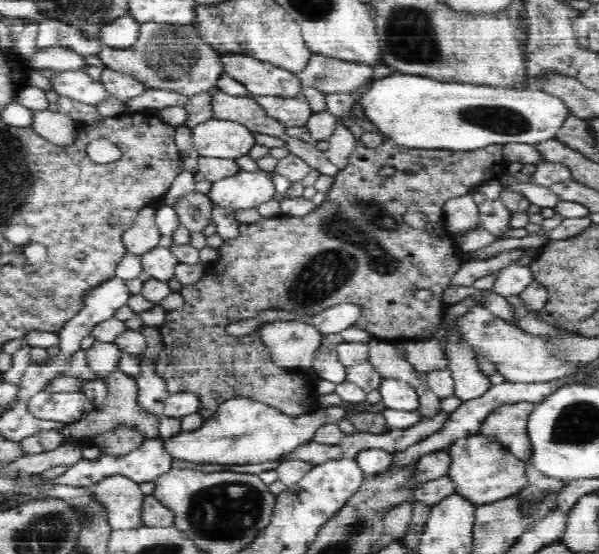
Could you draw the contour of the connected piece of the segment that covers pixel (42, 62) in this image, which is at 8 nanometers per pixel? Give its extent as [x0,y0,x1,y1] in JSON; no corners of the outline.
[27,47,87,71]

